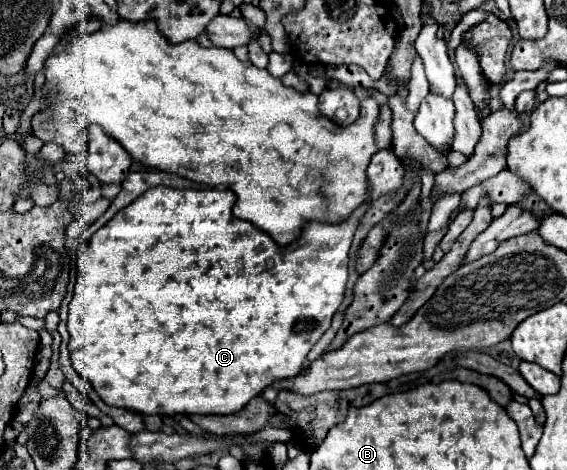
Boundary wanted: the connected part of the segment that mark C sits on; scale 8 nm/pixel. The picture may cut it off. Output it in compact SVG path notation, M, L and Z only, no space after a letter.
M392 149L378 151L367 168L367 181L370 200L359 206L350 218L340 225L330 223L312 223L306 221L302 225L300 237L290 245L276 245L268 233L256 229L248 221L238 221L232 215L232 207L236 201L236 195L228 189L186 189L178 191L172 187L156 187L148 189L144 197L138 197L128 207L120 209L104 227L100 227L88 241L88 245L77 251L76 282L74 295L68 307L68 331L70 331L70 359L74 369L96 389L96 393L114 407L134 409L144 415L192 415L192 413L214 413L214 415L226 415L236 413L242 409L252 397L256 397L262 389L272 385L272 381L294 377L302 371L304 359L310 353L310 349L318 343L318 339L326 333L330 327L332 315L338 311L346 281L348 281L348 249L352 245L352 237L366 211L372 206L378 197L392 195L398 191L404 183L404 167L402 161L392 153Z

